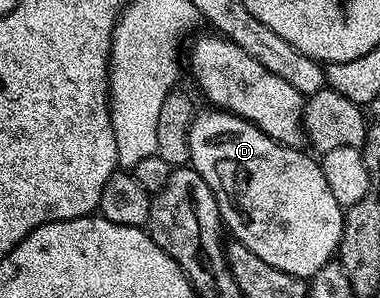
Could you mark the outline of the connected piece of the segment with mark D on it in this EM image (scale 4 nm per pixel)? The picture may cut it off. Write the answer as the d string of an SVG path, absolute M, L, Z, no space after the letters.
M221 109L206 110L210 111L199 110L192 121L190 157L194 171L200 173L200 177L204 177L204 181L208 181L208 189L212 189L212 193L216 197L225 230L229 234L231 231L234 234L231 236L237 242L244 244L248 249L252 249L252 253L256 253L256 257L261 257L262 260L268 261L268 265L293 275L313 277L324 264L331 262L335 258L338 246L342 240L342 221L344 218L344 209L338 204L336 197L332 197L332 188L328 185L327 178L324 177L321 162L313 154L310 154L311 156L305 155L305 150L296 147L286 147L282 143L277 143L275 139L268 137L268 133L264 133L256 125L252 125L248 120L241 119L240 116L234 115L230 111L223 111Z

